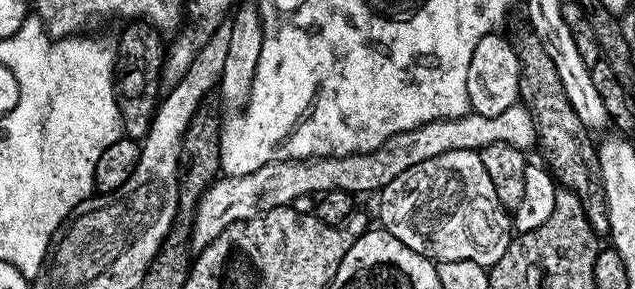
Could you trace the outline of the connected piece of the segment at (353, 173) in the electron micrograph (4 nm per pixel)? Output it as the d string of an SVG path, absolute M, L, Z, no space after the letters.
M515 105L504 109L500 117L480 117L473 113L462 115L458 119L437 119L432 123L425 123L411 131L396 133L387 143L381 143L375 151L363 151L357 155L320 155L317 159L281 159L272 161L256 173L244 173L243 175L227 175L215 179L208 190L203 193L198 202L196 209L196 221L192 225L192 237L190 238L191 252L197 253L204 250L228 225L239 223L245 219L255 219L258 215L266 215L272 209L280 209L297 204L297 199L302 199L305 195L317 197L324 191L348 191L359 193L358 191L381 192L383 187L387 187L400 173L428 161L432 157L440 157L440 153L452 153L453 151L477 151L481 152L482 148L497 143L507 143L512 145L518 151L529 152L530 146L535 146L539 138L540 131L536 126L534 112L528 106Z

